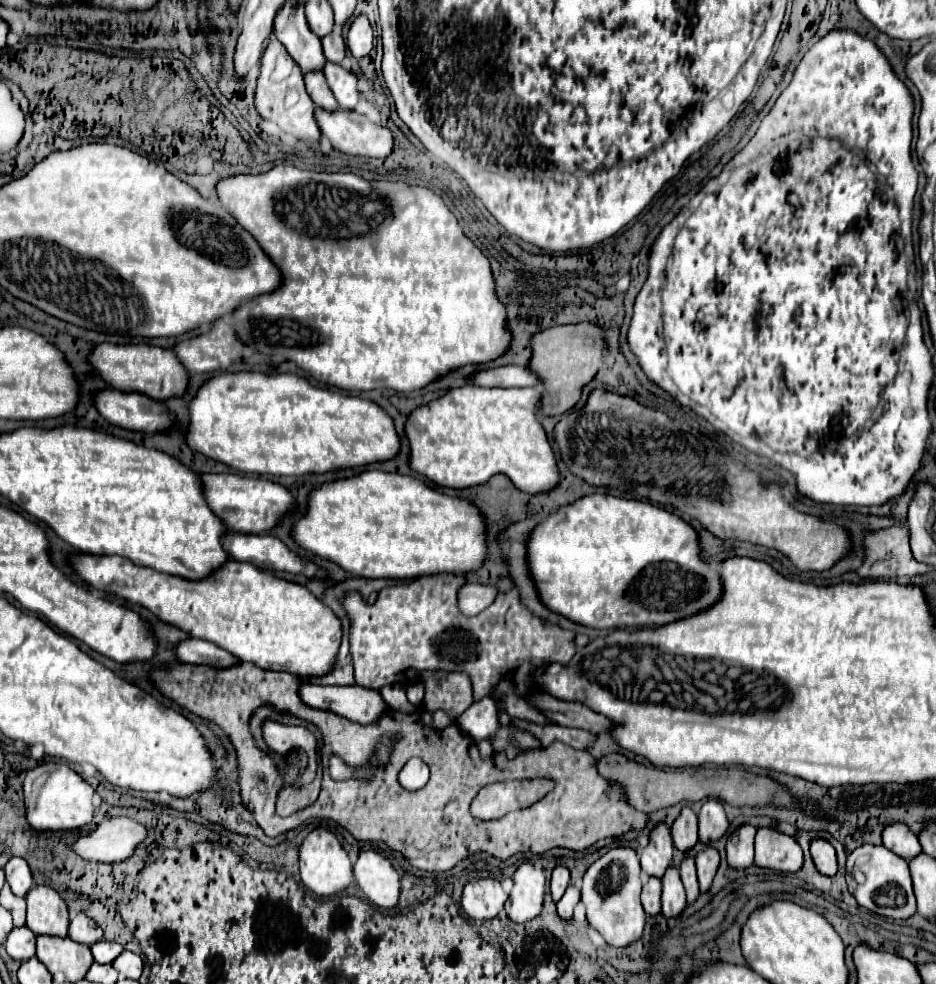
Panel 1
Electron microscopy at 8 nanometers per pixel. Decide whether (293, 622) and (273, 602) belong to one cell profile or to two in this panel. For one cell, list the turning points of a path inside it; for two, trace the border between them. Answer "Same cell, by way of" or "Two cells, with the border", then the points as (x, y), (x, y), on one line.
Same cell, by way of (287, 608)

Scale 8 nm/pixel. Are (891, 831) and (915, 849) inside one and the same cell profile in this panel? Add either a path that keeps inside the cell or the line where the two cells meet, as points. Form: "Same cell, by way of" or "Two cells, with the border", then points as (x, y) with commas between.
Same cell, by way of (904, 843)

